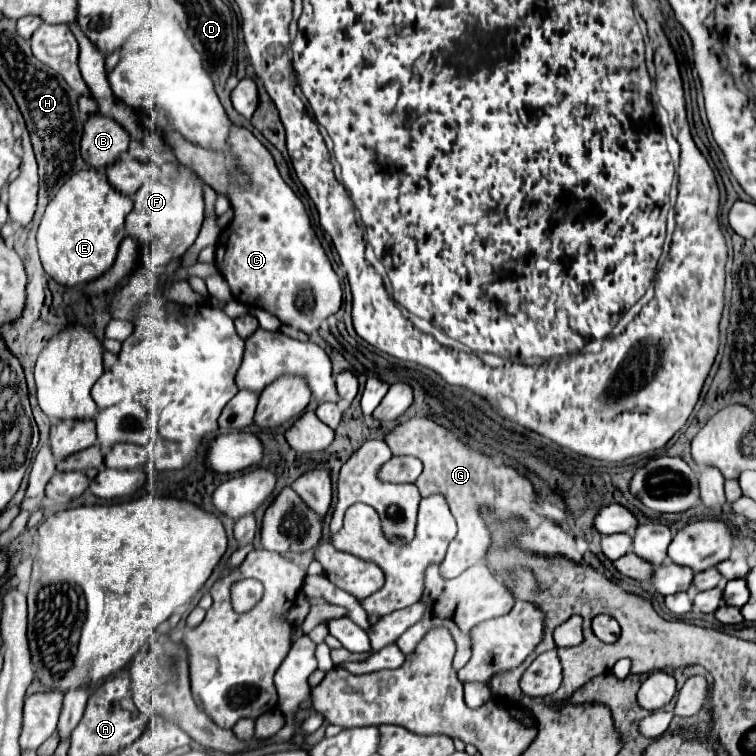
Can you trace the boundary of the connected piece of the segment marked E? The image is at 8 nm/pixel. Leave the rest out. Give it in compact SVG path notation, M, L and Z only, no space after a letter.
M105 170L75 172L47 204L37 230L37 248L45 272L59 284L75 286L105 274L117 256L125 236L123 224L133 208L131 196L115 190Z

